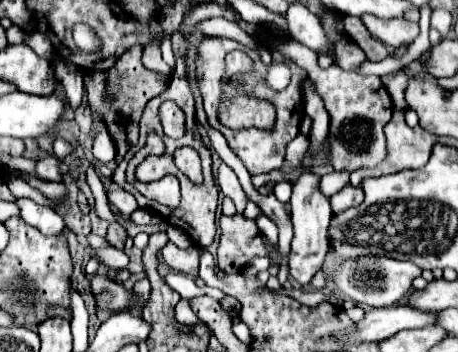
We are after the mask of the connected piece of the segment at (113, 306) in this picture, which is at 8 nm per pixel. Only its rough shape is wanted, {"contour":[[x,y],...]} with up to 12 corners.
{"contour":[[92,276],[96,308],[124,312],[150,300],[150,282],[140,278],[132,290],[108,276]]}

